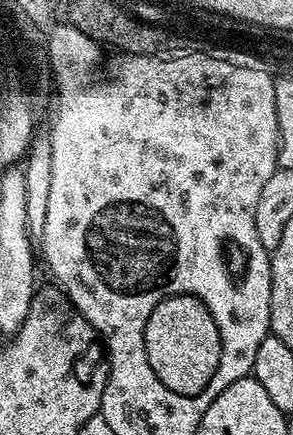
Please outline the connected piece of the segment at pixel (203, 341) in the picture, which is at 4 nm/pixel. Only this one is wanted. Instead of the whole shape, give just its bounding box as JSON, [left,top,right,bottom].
[141,297,221,375]

